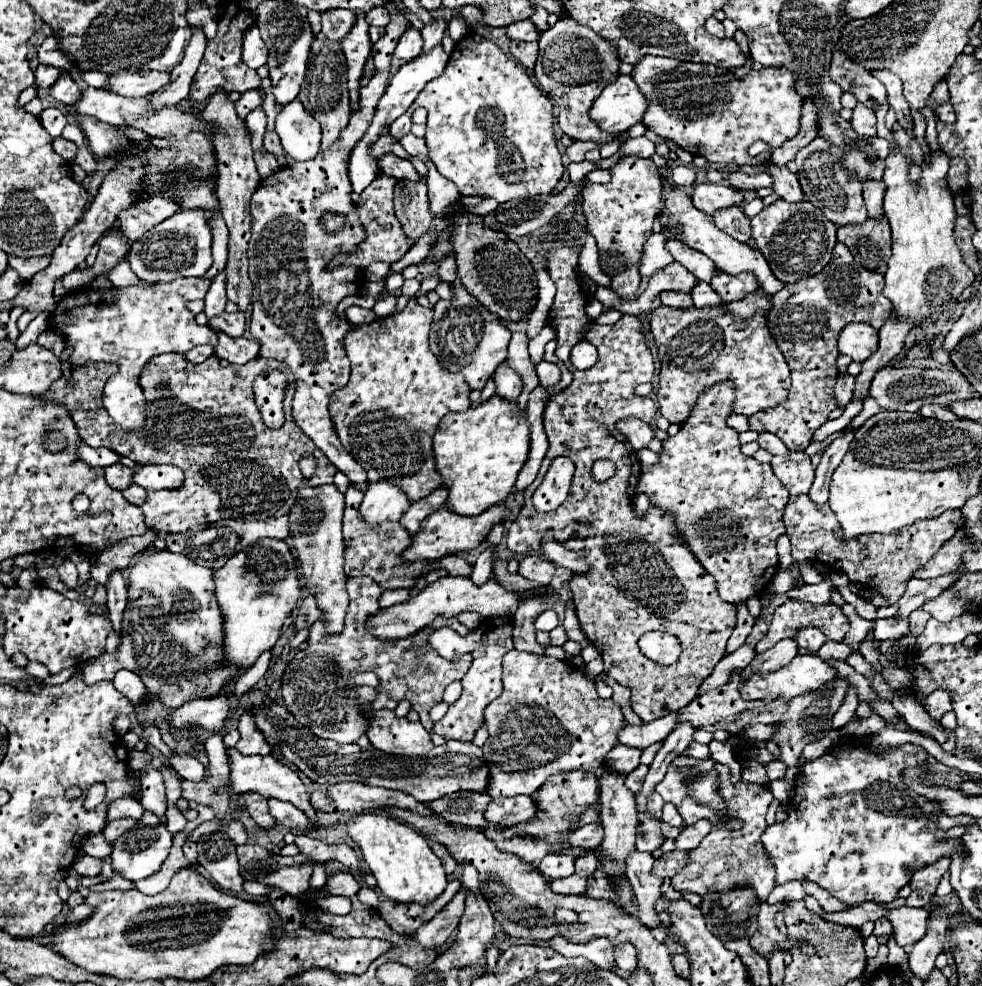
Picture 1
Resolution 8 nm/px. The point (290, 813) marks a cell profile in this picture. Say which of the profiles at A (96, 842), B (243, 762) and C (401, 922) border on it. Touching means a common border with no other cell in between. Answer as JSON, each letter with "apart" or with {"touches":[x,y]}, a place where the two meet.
{"A":"apart","B":{"touches":[295,807]},"C":"apart"}

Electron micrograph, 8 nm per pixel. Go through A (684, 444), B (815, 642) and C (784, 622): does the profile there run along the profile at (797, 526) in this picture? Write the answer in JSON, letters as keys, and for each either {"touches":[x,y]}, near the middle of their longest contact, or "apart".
{"A":{"touches":[785,489]},"B":"apart","C":"apart"}

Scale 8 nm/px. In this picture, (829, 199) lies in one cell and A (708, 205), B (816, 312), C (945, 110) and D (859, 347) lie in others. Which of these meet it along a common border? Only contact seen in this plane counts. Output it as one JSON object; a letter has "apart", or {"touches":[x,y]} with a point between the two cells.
{"A":"apart","B":"apart","C":"apart","D":"apart"}

